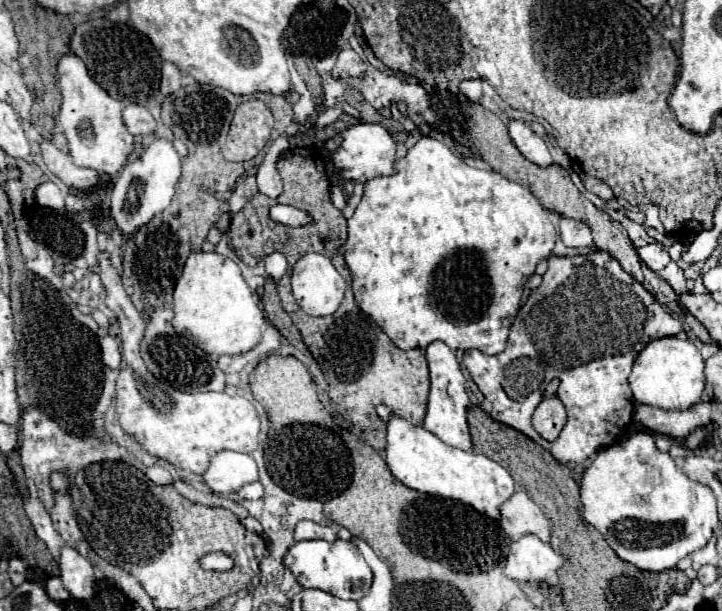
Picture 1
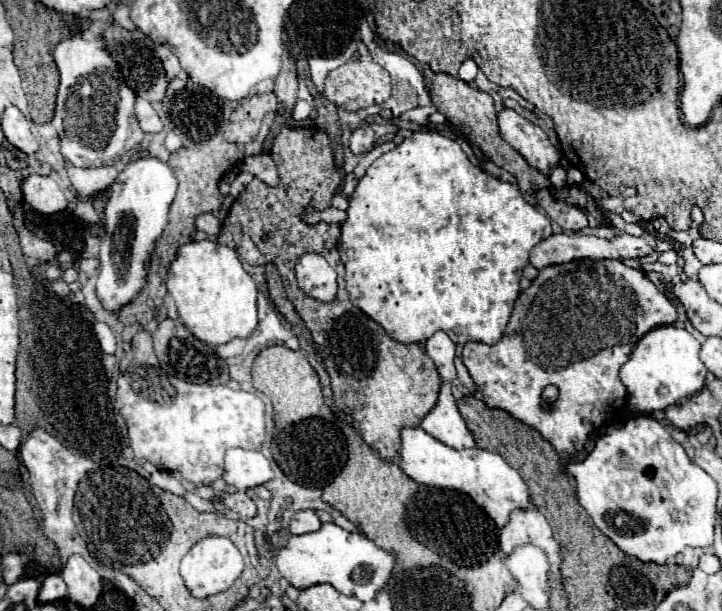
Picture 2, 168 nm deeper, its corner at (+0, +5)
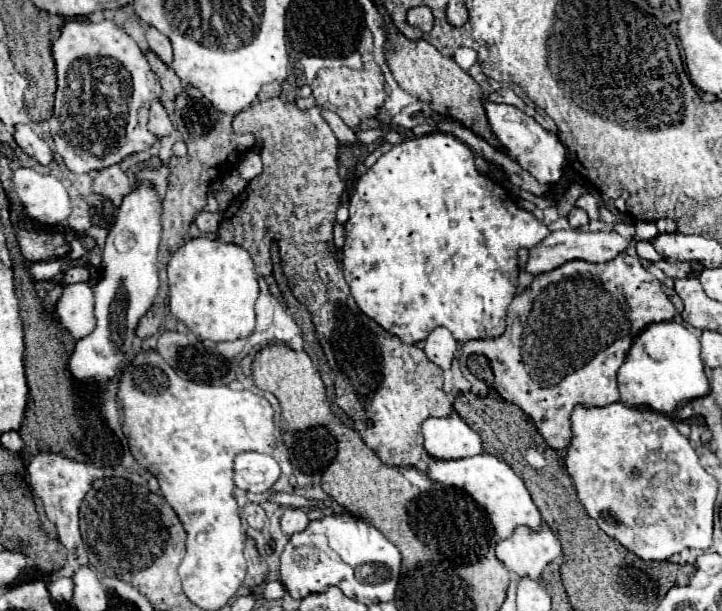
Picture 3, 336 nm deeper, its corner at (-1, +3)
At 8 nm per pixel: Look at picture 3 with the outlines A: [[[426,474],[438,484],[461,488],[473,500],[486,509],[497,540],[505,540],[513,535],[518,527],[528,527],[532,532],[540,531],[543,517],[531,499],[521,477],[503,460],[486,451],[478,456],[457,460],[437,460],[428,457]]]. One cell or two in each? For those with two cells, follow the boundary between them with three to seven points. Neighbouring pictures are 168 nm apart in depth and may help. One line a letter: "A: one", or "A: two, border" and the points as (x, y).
A: one

